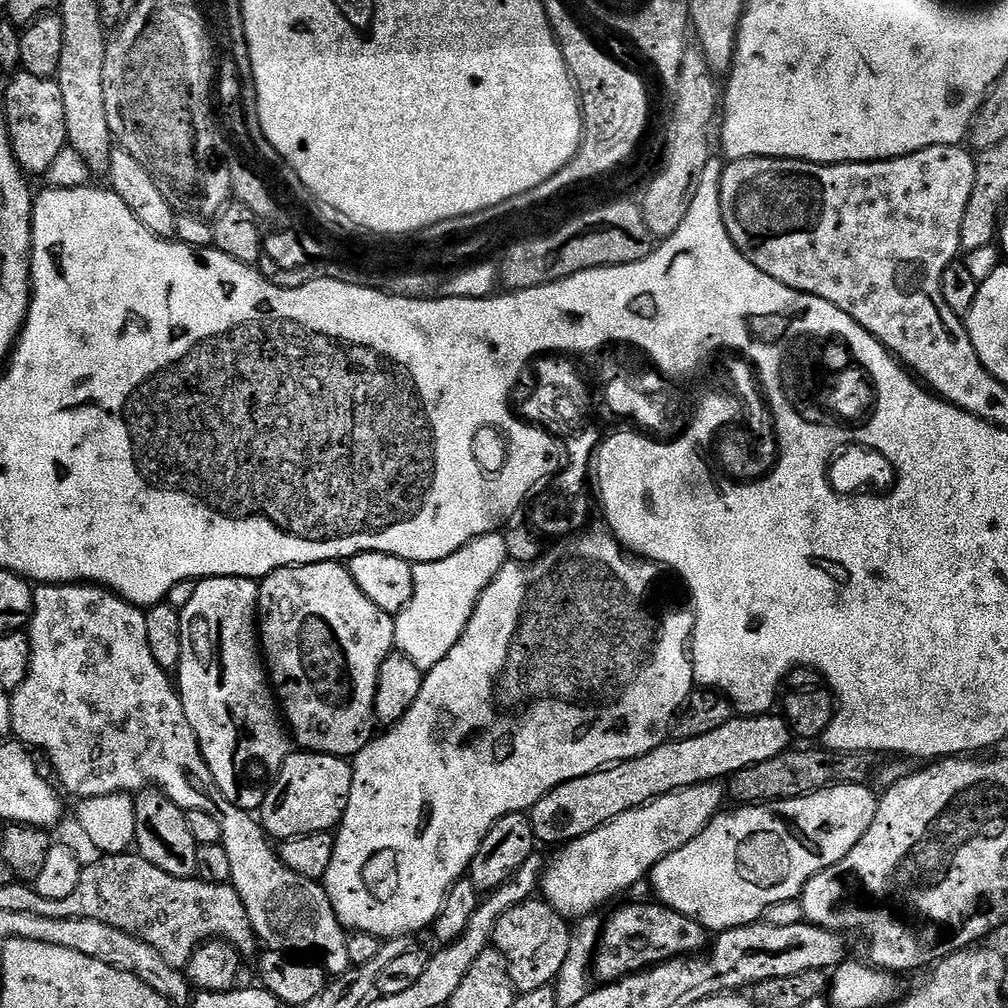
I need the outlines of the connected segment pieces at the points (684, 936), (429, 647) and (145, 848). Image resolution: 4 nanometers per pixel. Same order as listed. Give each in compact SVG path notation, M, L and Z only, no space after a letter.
M659 902L651 903L628 904L618 909L609 920L603 921L594 955L594 976L600 979L597 981L621 980L623 976L643 972L661 960L699 953L709 943L709 933L696 920L678 914Z
M503 531L488 532L484 536L474 538L462 550L442 558L438 562L426 562L425 564L412 564L414 574L414 590L412 597L403 610L395 613L396 642L395 647L410 657L422 670L438 666L450 650L464 636L466 626L476 609L476 603L480 601L480 595L490 586L492 579L500 573L502 566L509 563L508 551L506 550L506 538Z
M156 786L141 788L135 793L137 832L134 843L135 851L146 862L158 866L158 870L166 870L166 874L174 874L174 878L187 880L196 876L196 843L194 834L190 834L188 817L185 809L171 800Z

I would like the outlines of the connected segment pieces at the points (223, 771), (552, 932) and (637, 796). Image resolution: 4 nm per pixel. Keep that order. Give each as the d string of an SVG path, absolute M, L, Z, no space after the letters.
M209 576L195 585L192 597L180 608L182 658L178 691L186 718L200 743L210 774L222 794L234 806L255 813L264 805L268 787L276 780L290 754L290 736L268 679L258 639L260 586L242 576Z
M533 898L506 910L496 923L491 943L506 958L510 978L517 993L547 988L553 983L566 962L566 953L570 951L572 929L569 921L553 910L543 898Z
M780 714L737 715L701 736L685 740L669 739L650 750L650 754L623 760L621 764L613 764L582 778L562 782L562 786L550 790L530 810L534 834L541 845L563 846L569 840L582 838L598 826L618 818L618 814L642 808L674 790L695 784L720 782L758 762L778 758L778 754L793 747L792 740L794 733L788 721Z

